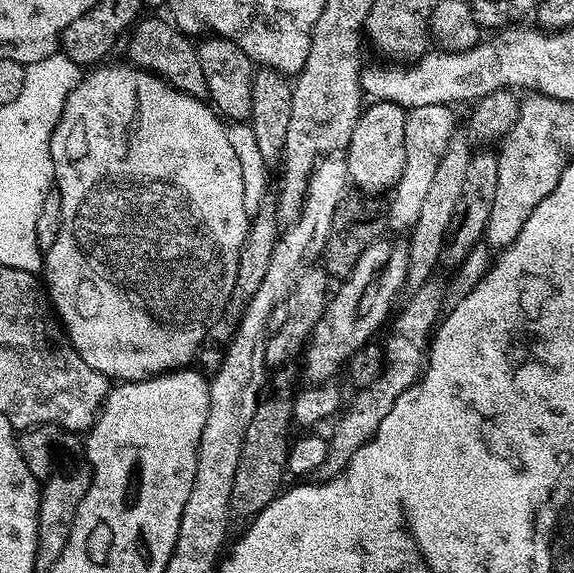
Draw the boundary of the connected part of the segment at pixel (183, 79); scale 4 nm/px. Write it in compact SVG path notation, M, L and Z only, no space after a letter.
M139 18L129 32L129 39L130 44L127 45L126 51L130 55L127 56L129 62L135 67L161 76L170 86L178 88L179 91L194 95L200 100L207 98L204 72L200 70L197 46L192 42L191 36L183 35L169 18Z

